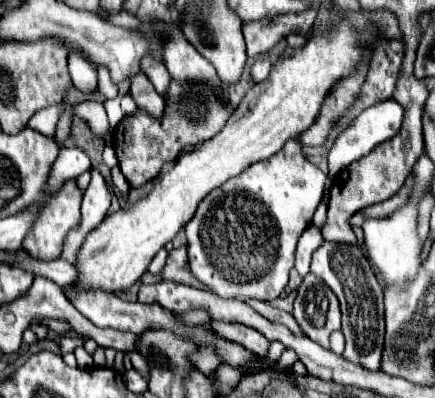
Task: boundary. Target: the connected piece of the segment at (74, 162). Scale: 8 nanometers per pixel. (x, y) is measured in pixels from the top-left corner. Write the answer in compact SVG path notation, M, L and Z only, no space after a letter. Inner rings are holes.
M60 148L60 154L50 170L50 178L46 180L44 194L50 198L64 186L66 180L78 178L86 170L90 170L90 160L80 148Z

